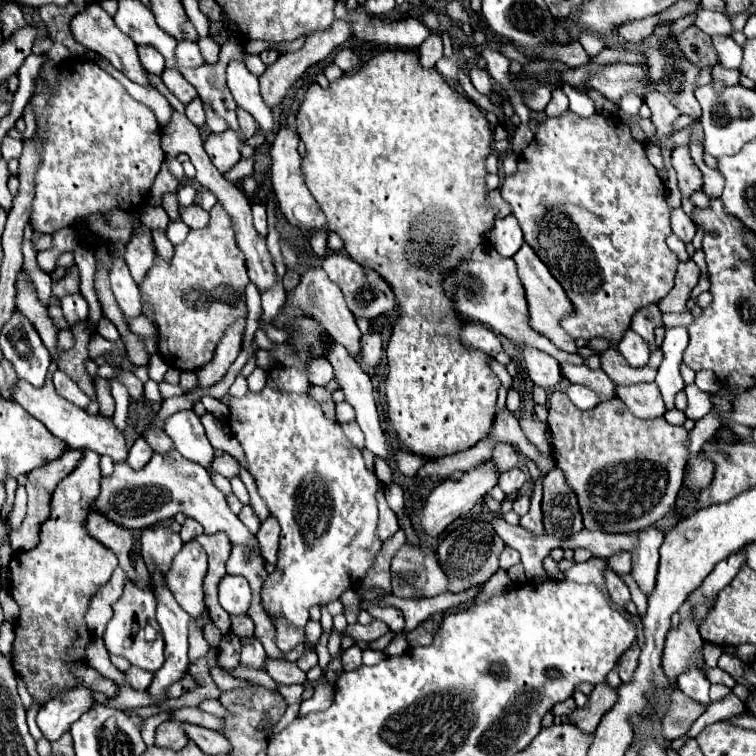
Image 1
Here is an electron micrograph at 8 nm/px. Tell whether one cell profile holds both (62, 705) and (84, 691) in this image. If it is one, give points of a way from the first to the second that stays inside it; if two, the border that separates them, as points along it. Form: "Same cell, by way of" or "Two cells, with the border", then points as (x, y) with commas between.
Same cell, by way of (76, 705)

